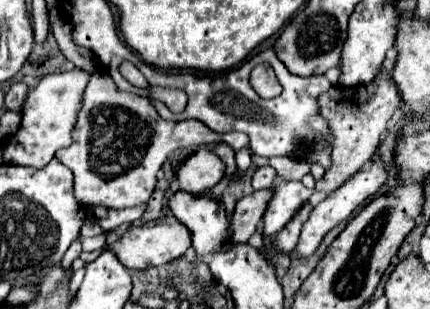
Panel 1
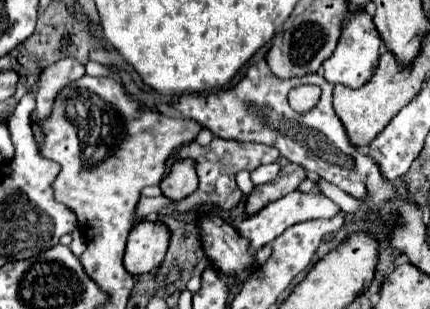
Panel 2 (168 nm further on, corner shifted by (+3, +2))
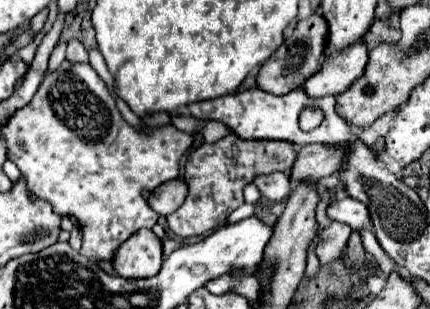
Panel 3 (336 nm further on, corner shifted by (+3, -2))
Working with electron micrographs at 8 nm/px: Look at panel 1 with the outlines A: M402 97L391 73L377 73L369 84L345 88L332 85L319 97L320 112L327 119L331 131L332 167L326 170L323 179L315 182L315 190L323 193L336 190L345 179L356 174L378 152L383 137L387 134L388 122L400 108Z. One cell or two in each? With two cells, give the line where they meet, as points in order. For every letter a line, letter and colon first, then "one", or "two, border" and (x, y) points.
A: one

